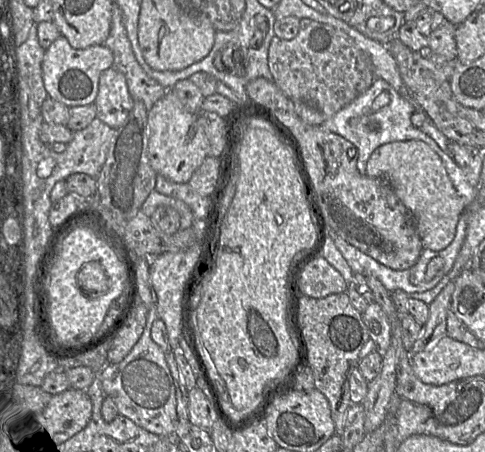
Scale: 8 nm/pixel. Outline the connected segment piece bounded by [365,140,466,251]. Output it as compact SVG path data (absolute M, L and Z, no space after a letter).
M419 140L391 142L378 147L370 156L365 175L386 181L410 211L423 249L440 251L454 239L465 201L457 194L440 157Z

